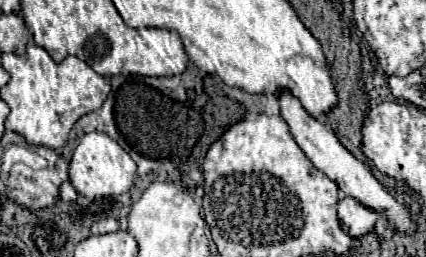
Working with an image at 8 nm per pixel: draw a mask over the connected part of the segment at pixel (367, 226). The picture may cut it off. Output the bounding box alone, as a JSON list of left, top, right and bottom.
[338,197,378,237]

